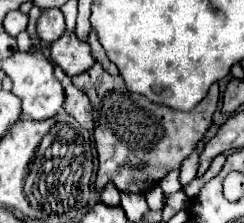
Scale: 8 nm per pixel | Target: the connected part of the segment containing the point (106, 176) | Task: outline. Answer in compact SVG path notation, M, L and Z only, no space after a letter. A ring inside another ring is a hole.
M100 64L74 76L72 82L86 92L94 112L94 142L98 152L96 190L114 184L120 192L146 194L170 170L180 170L182 162L196 150L196 144L212 126L212 117L220 99L219 85L212 84L208 96L190 112L152 104L148 98L130 92L120 76L104 72ZM138 164L142 164L142 168L138 168Z

